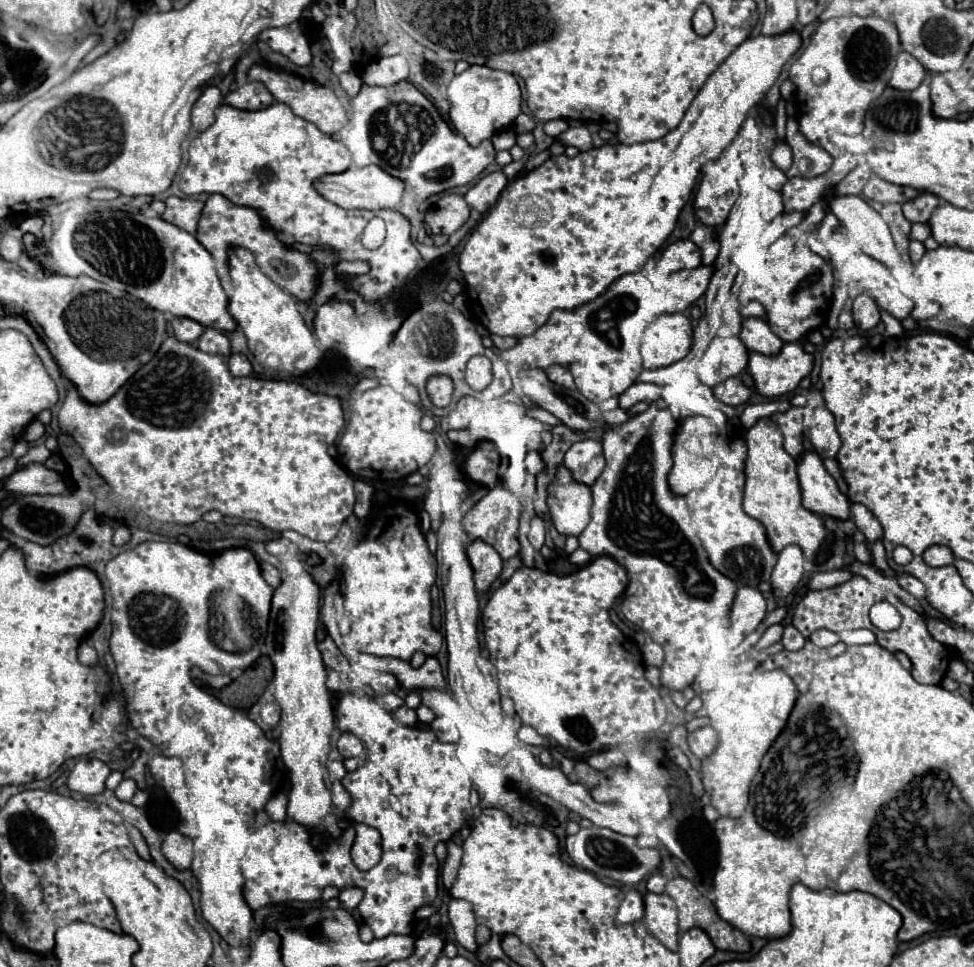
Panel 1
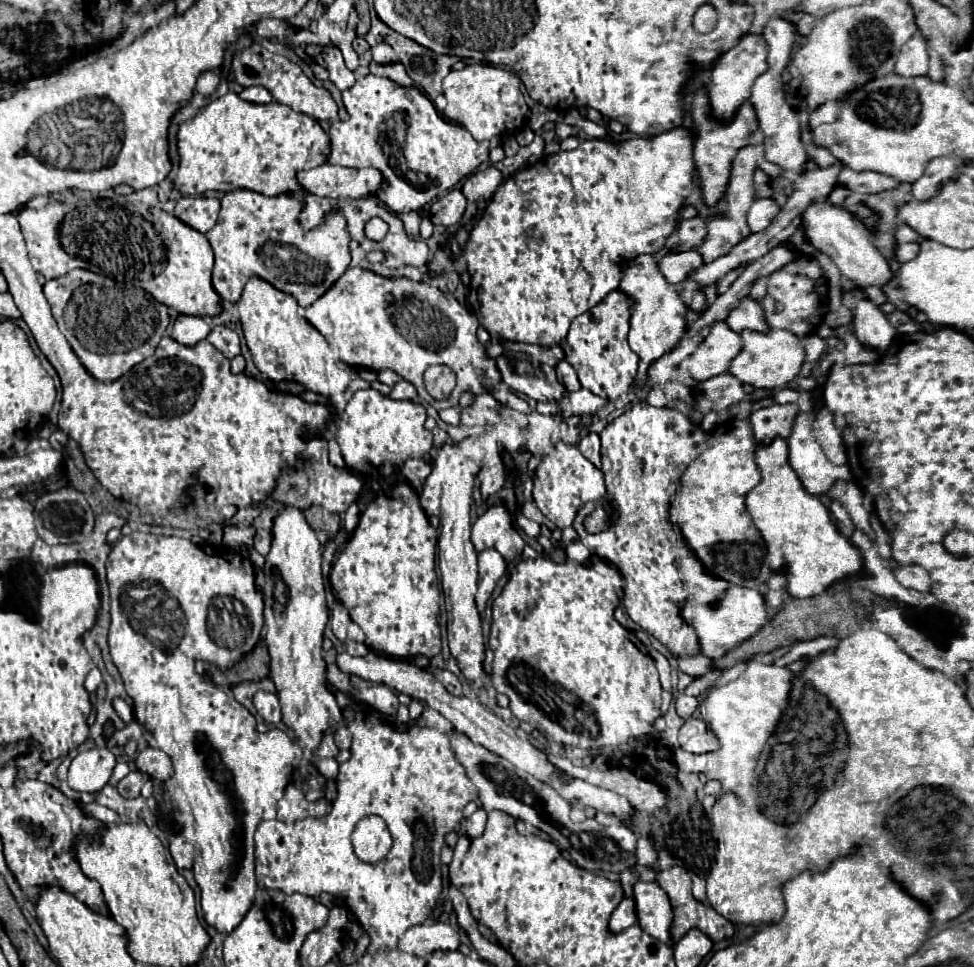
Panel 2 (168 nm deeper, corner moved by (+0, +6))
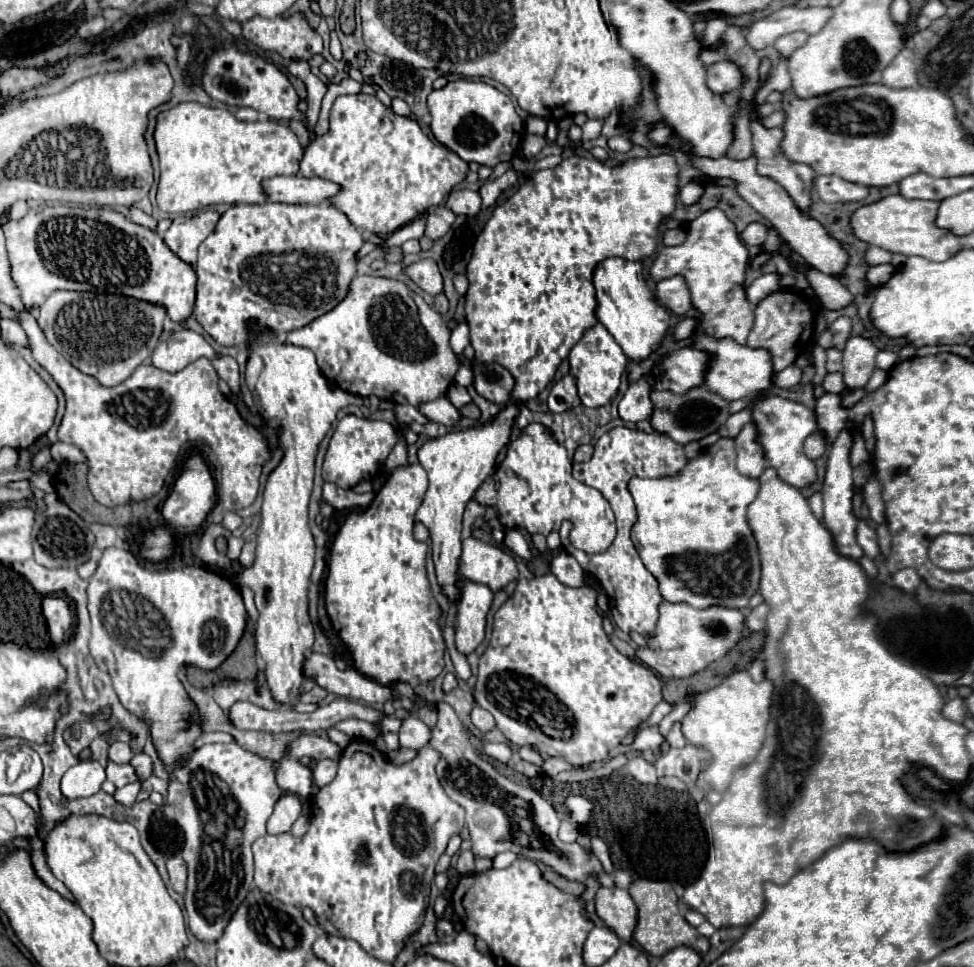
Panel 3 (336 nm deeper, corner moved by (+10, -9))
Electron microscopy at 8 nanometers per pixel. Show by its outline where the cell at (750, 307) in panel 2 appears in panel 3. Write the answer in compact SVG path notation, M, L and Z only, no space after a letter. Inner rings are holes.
M720 208L706 210L688 226L688 238L680 246L662 248L652 266L652 278L664 280L676 274L686 278L692 304L702 312L702 328L714 338L732 338L746 344L746 336L754 326L754 306L744 294L744 272L748 268L748 250L740 240L734 224Z

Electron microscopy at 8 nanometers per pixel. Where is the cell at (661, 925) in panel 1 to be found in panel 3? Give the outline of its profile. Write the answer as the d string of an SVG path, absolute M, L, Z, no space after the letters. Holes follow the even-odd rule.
M600 888L596 894L596 914L618 934L620 940L632 940L638 924L638 908L628 890Z

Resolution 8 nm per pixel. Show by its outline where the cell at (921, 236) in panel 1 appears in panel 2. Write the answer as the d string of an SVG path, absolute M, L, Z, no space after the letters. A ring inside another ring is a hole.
M898 223L898 227L894 229L894 243L914 243L918 239L920 239L920 235L904 223Z

